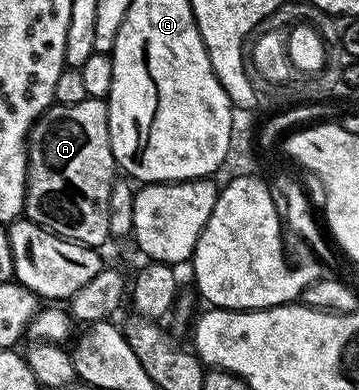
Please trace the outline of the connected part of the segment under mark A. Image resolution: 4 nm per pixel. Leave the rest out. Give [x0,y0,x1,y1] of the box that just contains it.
[25,97,116,247]

